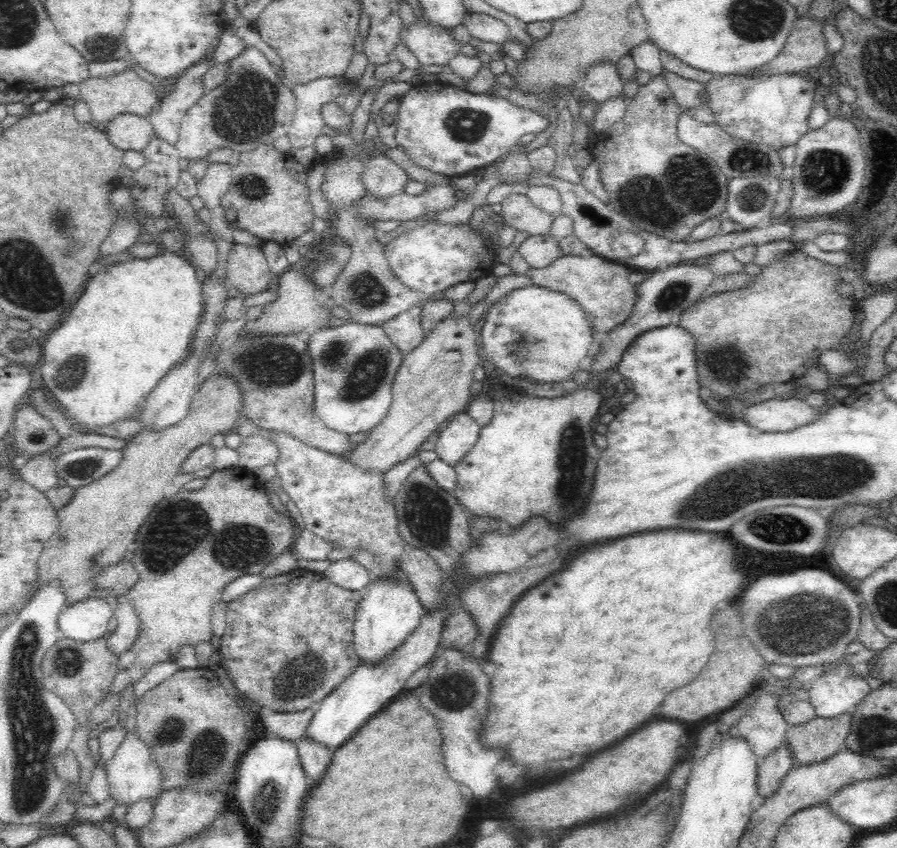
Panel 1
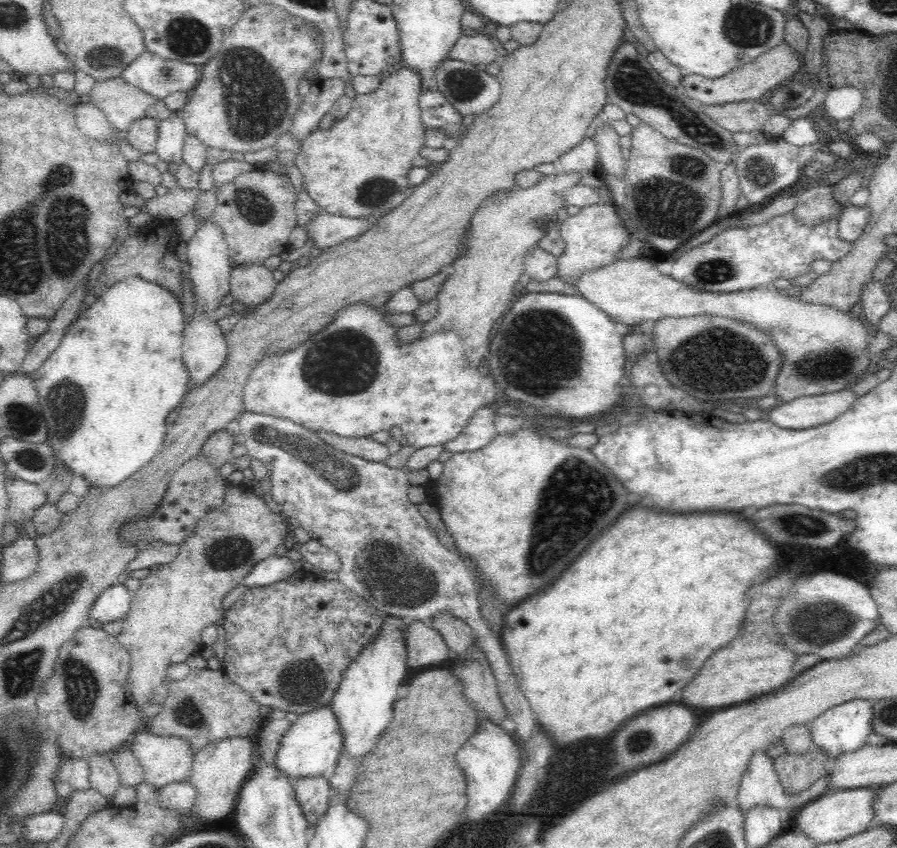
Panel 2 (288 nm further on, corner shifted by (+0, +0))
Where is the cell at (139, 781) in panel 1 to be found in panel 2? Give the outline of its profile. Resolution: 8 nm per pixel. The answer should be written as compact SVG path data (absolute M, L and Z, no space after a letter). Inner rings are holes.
M146 728L136 732L128 744L134 752L134 756L140 760L146 778L146 784L152 784L156 788L164 788L170 786L174 782L186 782L190 778L192 772L192 764L198 752L194 752L194 748L190 746L188 740L178 738L178 736L158 736L158 734L150 734Z

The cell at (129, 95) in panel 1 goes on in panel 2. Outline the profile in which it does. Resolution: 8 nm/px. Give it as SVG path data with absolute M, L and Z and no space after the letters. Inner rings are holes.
M122 78L92 82L90 104L100 108L108 122L120 130L128 130L140 118L156 118L156 100L154 96L130 86Z

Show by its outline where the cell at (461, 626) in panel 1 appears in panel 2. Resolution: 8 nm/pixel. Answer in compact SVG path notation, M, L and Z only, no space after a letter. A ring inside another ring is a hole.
M424 622L406 624L402 638L406 644L406 668L408 668L408 672L412 668L438 666L442 660L452 658L452 652L448 650L444 638L436 630L428 630L424 626Z

